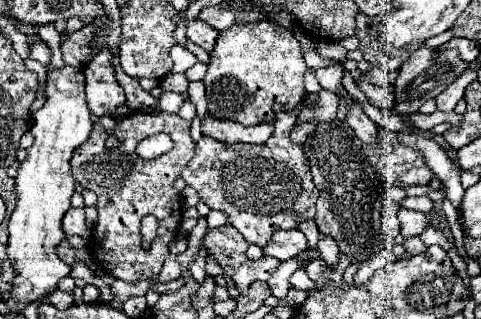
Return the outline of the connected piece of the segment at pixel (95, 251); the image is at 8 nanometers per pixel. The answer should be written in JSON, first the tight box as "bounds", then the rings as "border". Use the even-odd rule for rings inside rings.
{"bounds":[70,111,196,283],"border":[[[164,111],[130,113],[118,123],[112,135],[120,141],[120,145],[108,149],[108,133],[100,127],[100,123],[96,123],[88,141],[74,151],[70,161],[76,183],[98,195],[98,221],[88,247],[98,265],[116,279],[128,283],[136,283],[138,279],[152,281],[160,275],[162,265],[170,255],[168,245],[182,223],[182,197],[174,189],[174,179],[180,177],[184,165],[194,157],[196,143],[190,137],[190,121],[184,121],[178,113]],[[154,133],[166,133],[174,141],[174,147],[168,153],[146,161],[136,153],[136,145]],[[144,215],[156,215],[158,219],[158,235],[154,237],[150,249],[142,247],[140,221]]]}

